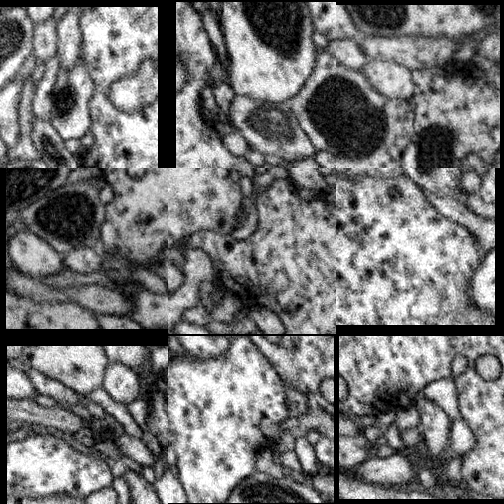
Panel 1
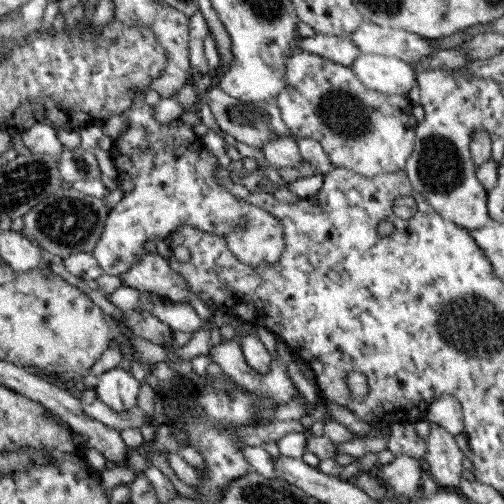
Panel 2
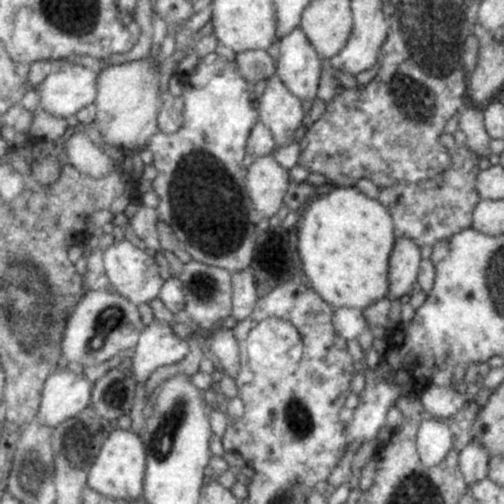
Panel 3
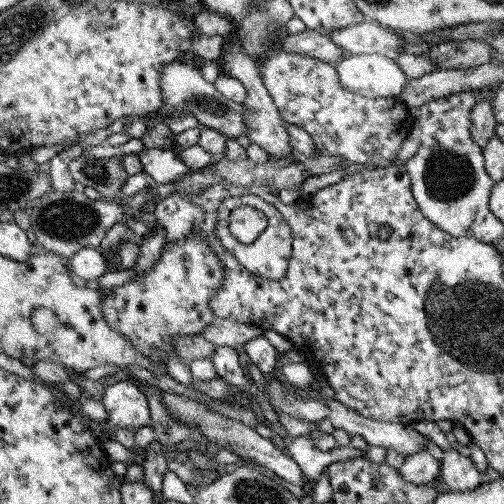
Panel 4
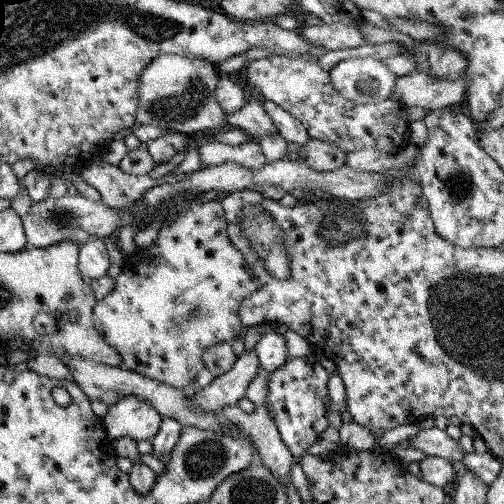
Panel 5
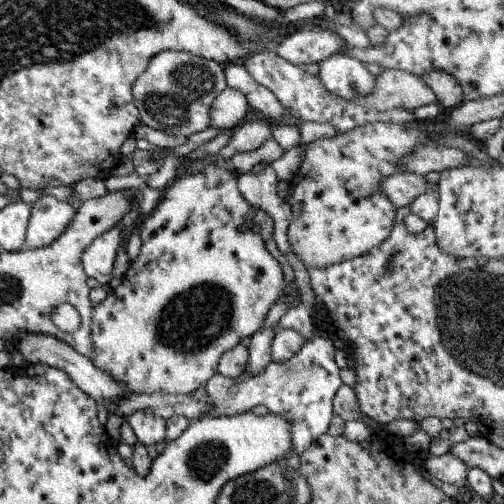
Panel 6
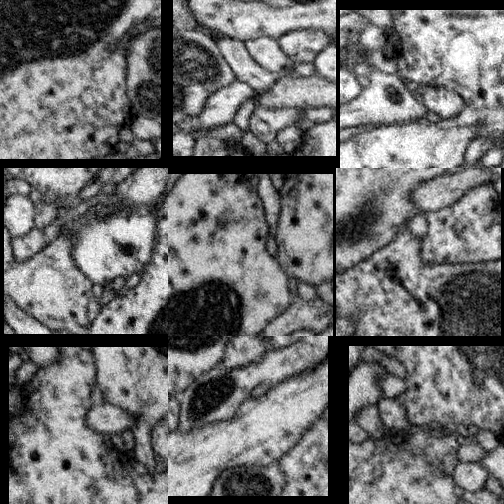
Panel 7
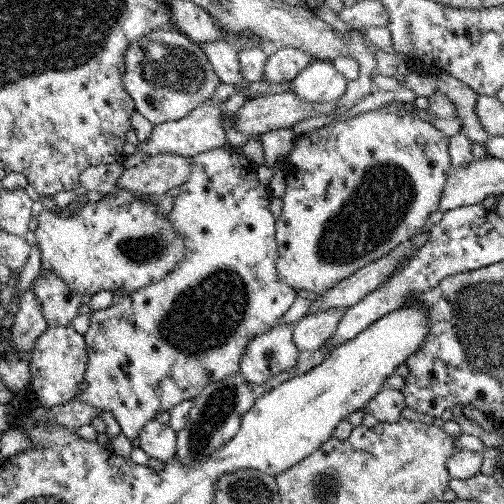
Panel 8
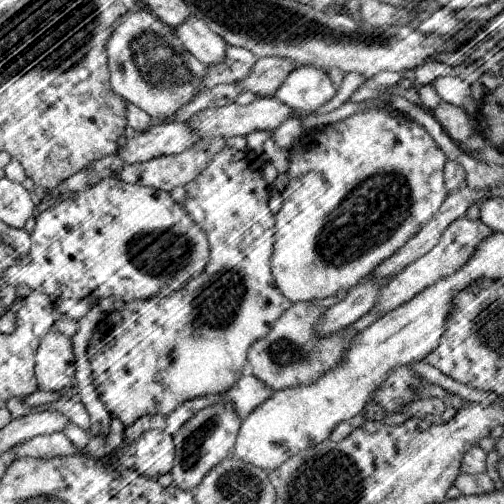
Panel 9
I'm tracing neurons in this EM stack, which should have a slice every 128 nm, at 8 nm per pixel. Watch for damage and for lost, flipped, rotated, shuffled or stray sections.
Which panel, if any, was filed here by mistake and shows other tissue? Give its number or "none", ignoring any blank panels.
3

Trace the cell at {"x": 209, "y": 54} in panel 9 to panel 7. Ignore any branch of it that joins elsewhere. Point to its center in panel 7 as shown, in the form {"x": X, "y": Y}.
{"x": 243, "y": 69}

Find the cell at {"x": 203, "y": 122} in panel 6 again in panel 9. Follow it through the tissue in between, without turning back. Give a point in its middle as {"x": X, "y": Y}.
{"x": 147, "y": 66}

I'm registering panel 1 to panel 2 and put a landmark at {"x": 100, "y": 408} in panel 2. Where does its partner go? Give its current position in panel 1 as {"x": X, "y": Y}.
{"x": 106, "y": 418}

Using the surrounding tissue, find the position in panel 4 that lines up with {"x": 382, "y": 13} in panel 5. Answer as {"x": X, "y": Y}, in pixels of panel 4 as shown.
{"x": 382, "y": 13}

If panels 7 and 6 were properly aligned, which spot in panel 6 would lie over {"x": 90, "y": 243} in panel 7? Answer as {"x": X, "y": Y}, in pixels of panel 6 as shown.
{"x": 87, "y": 245}

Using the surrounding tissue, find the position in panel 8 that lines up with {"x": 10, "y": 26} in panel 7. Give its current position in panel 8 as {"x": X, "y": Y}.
{"x": 18, "y": 35}

